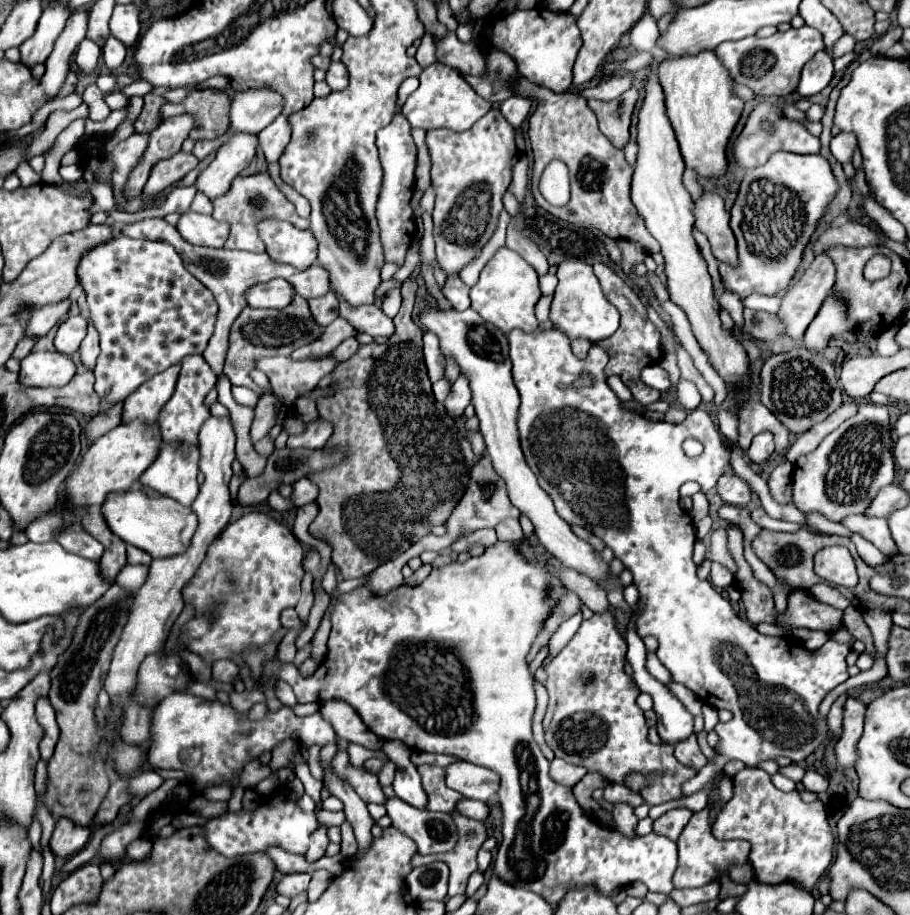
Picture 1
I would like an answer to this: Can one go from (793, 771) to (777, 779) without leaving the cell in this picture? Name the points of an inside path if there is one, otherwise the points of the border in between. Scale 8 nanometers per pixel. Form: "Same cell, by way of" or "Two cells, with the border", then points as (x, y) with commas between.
Two cells, with the border (779, 772), (781, 773), (781, 775), (784, 775), (785, 777), (792, 779), (793, 781), (795, 781), (795, 783), (799, 785)

